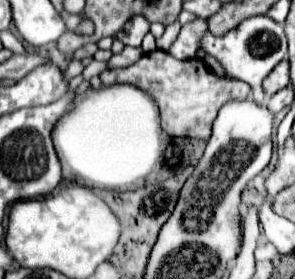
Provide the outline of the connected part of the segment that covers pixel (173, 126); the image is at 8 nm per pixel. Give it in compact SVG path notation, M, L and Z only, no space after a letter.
M165 51L145 53L137 63L125 69L111 69L103 71L101 75L103 85L113 83L129 83L139 89L145 89L159 105L161 111L161 125L169 135L183 135L193 139L209 139L213 119L217 111L231 99L247 99L251 95L251 87L243 81L231 81L215 77L209 67L201 59L179 61Z

